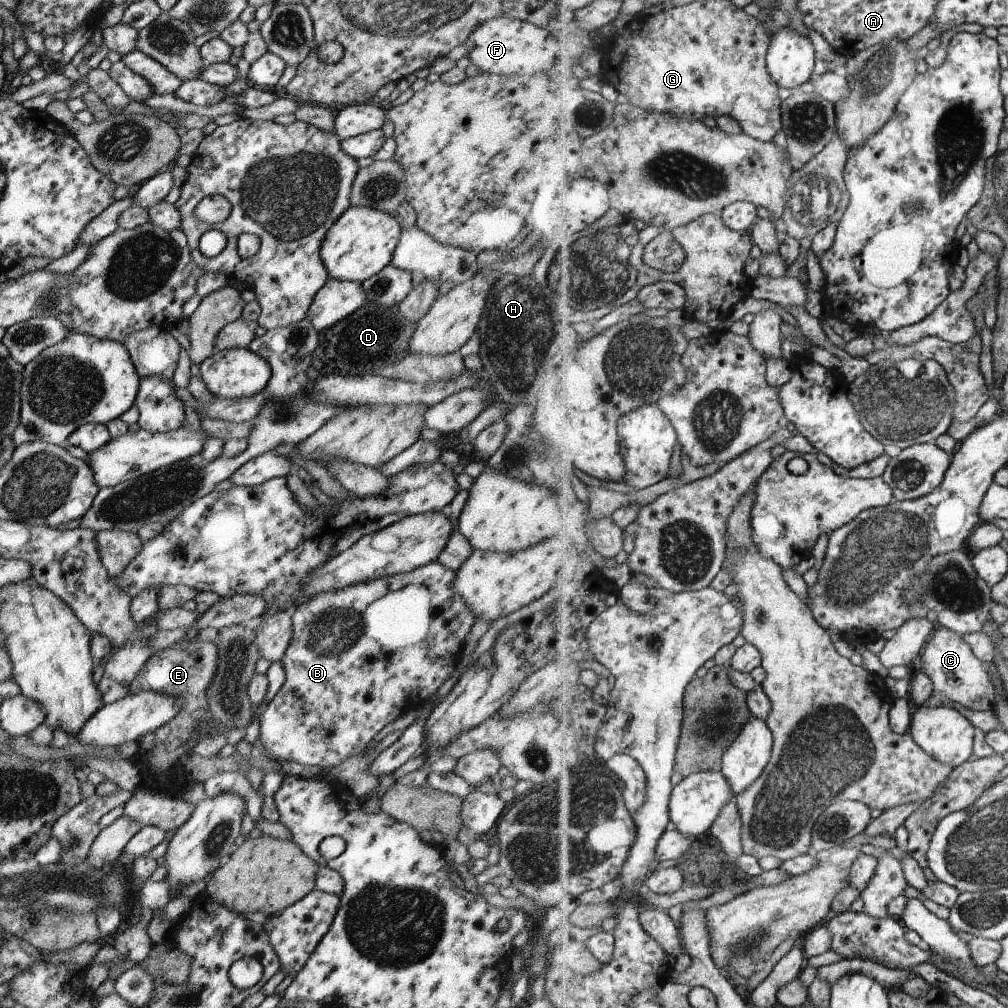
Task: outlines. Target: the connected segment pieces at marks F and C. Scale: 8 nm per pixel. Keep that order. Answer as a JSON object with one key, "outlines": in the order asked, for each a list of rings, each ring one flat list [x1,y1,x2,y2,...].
{"outlines":[[[497,17,475,26,464,44,470,64,482,73,501,76,531,75,546,73,553,64,555,40,543,30,529,22,521,22,512,17]],[[939,626,931,635,925,652,919,658,916,667,924,671,934,683,933,696,925,704,927,708,947,706,951,701,956,704,955,706,961,706,965,710,973,712,994,711,996,687,993,686,993,680,987,672,986,664,973,654,969,645,967,637,961,636,949,628]]]}

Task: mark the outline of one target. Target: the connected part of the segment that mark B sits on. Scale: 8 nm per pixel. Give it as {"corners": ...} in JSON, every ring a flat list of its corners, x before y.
{"corners":[[434,561,423,567,419,567,409,573,397,574,391,577,383,577,375,581,359,582,353,586,345,586,331,592,319,592,313,598,300,602,291,612,291,639,283,657,280,660,283,668,284,680,279,691,268,702,265,710,258,718,258,739,270,760,275,762,296,762,305,767,318,766,337,768,346,758,358,755,366,749,368,743,375,737,387,723,403,716,409,711,419,710,429,698,434,696,437,689,448,679,457,666,457,662,463,657,461,654,465,635,475,622,475,614,465,606,463,598,453,590,453,578,455,571,448,570]]}

